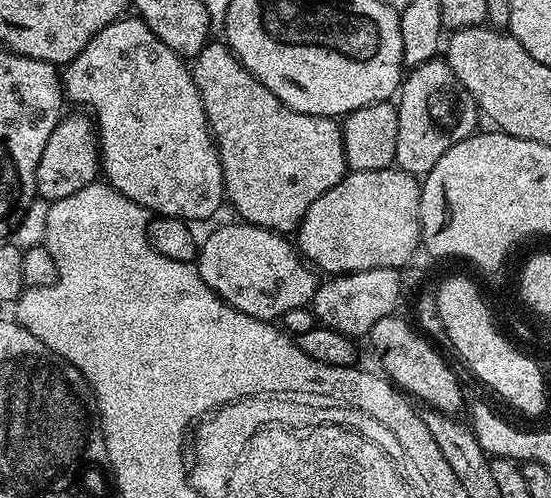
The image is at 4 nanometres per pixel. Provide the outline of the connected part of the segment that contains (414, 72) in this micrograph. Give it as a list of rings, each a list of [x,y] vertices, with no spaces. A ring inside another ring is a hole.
[[[435,57],[411,66],[396,99],[400,129],[396,132],[396,167],[415,177],[424,177],[460,141],[475,134],[480,112],[474,96],[458,82],[445,58]]]

